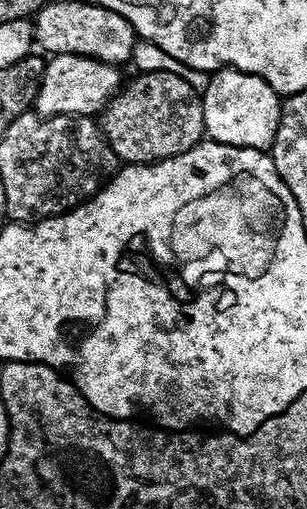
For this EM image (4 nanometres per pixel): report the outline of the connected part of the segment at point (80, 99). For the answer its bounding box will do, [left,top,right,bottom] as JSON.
[34,54,120,117]

